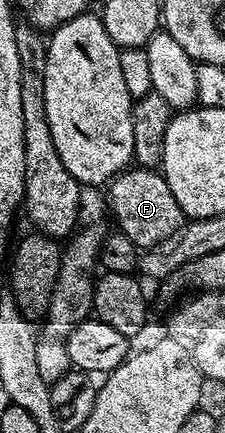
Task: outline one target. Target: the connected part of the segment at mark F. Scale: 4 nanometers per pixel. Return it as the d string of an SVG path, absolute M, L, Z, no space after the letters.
M129 167L108 182L106 192L112 217L116 220L115 228L127 235L137 250L150 249L175 238L186 224L182 207L178 207L178 199L174 199L174 191L170 191L163 172L156 169Z

